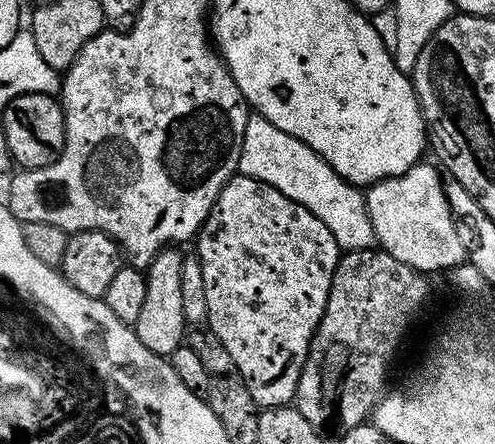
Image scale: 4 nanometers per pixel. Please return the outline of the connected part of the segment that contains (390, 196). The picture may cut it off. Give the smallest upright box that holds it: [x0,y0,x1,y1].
[365,163,469,274]

